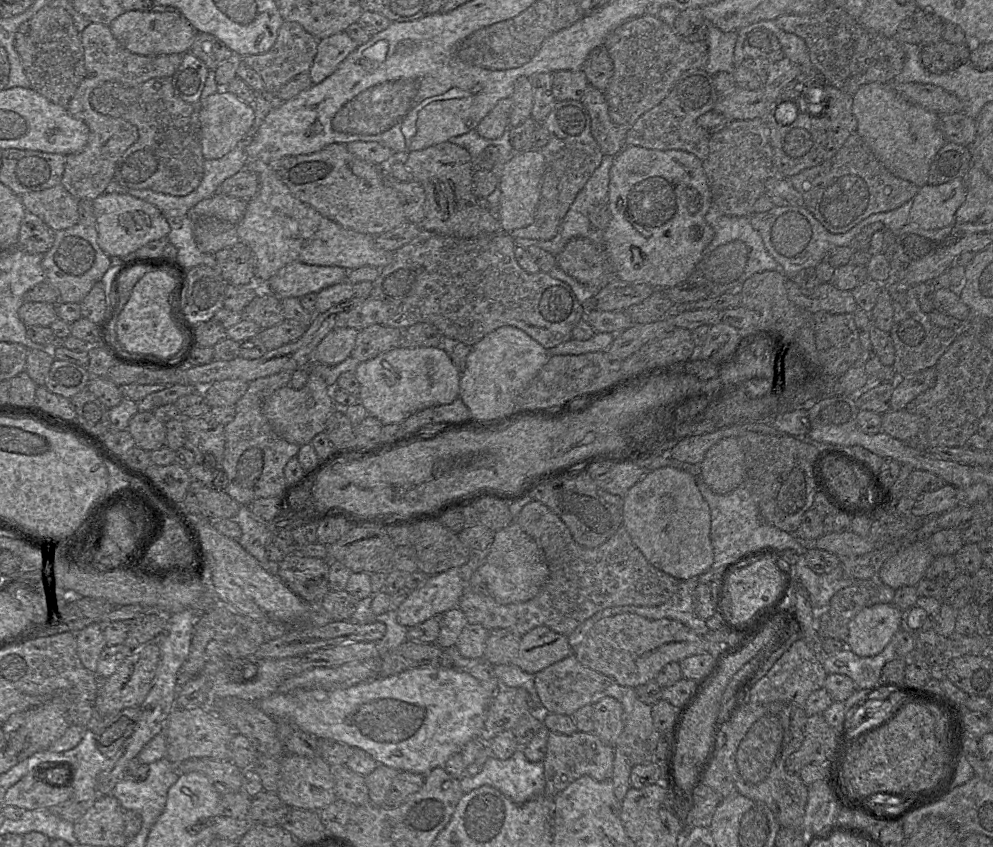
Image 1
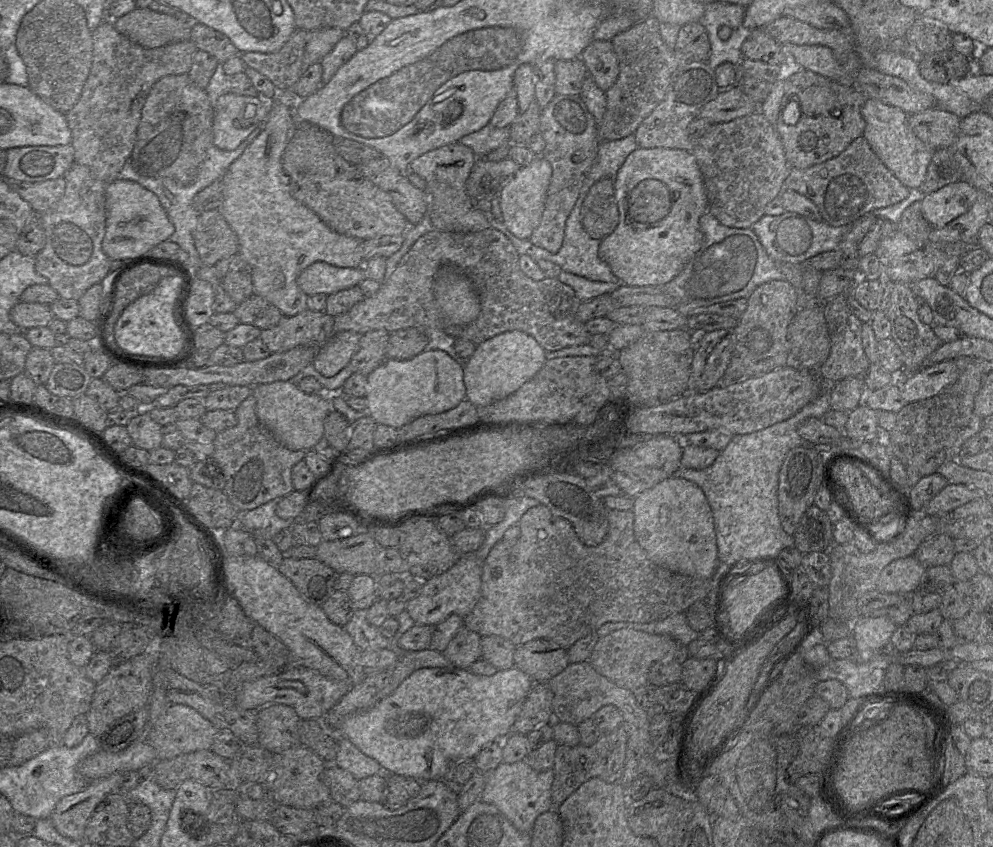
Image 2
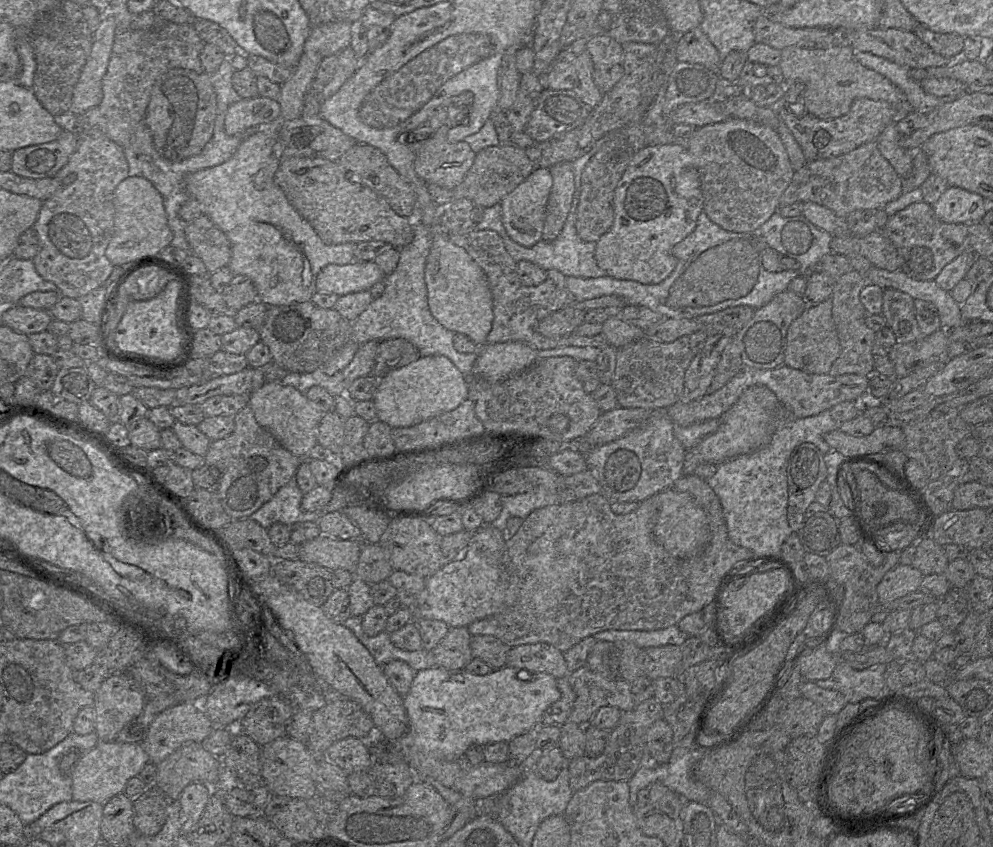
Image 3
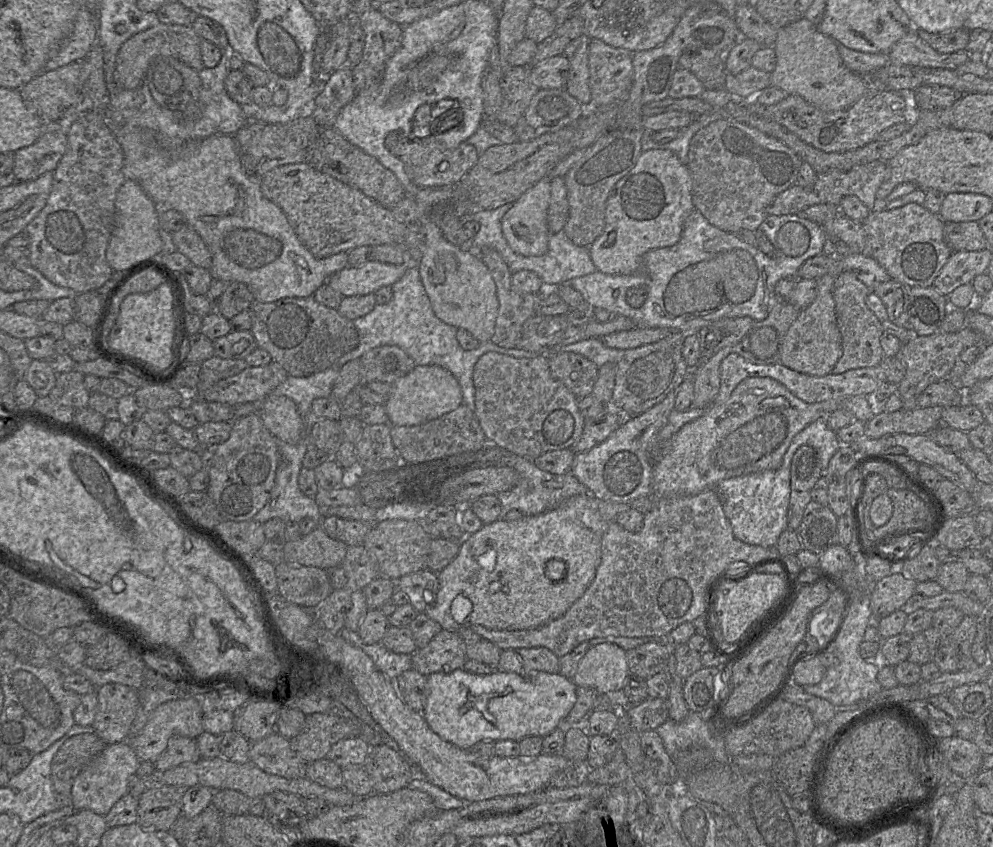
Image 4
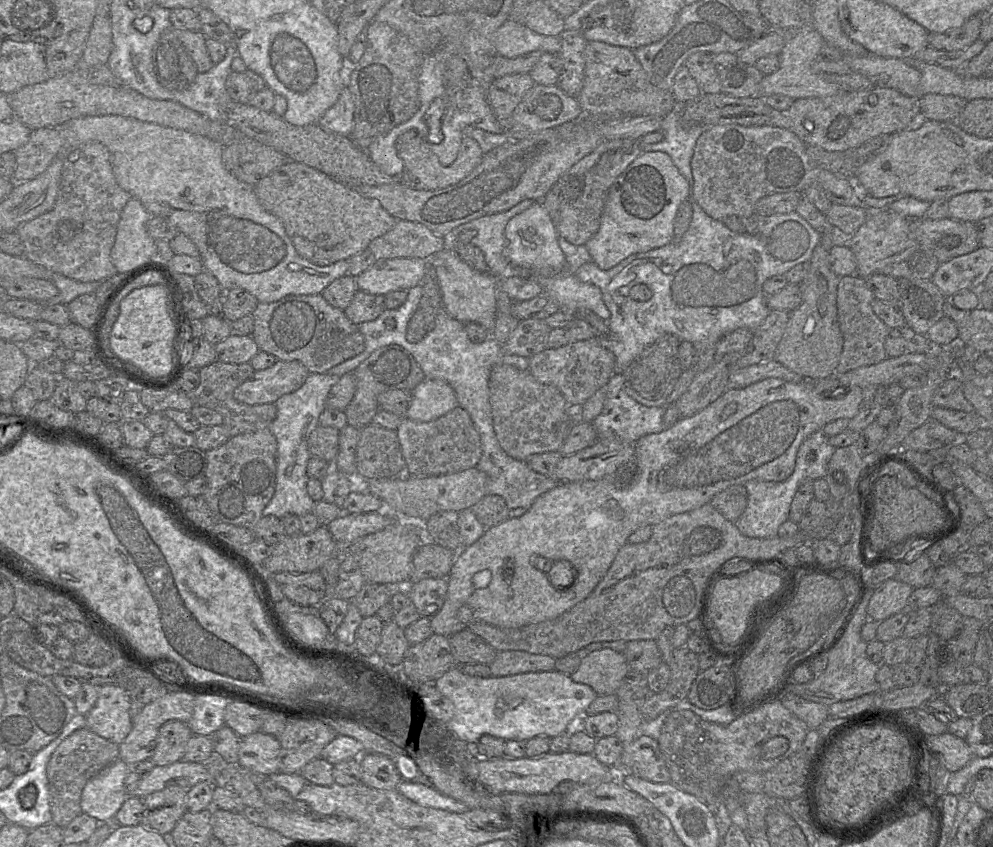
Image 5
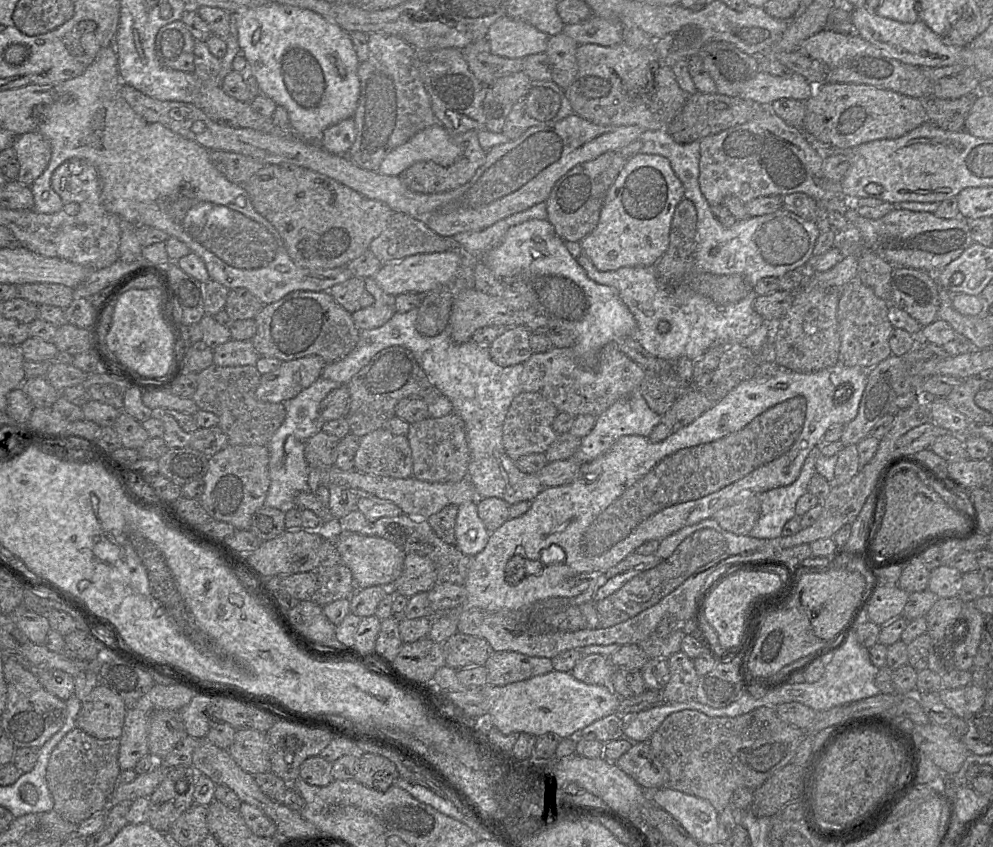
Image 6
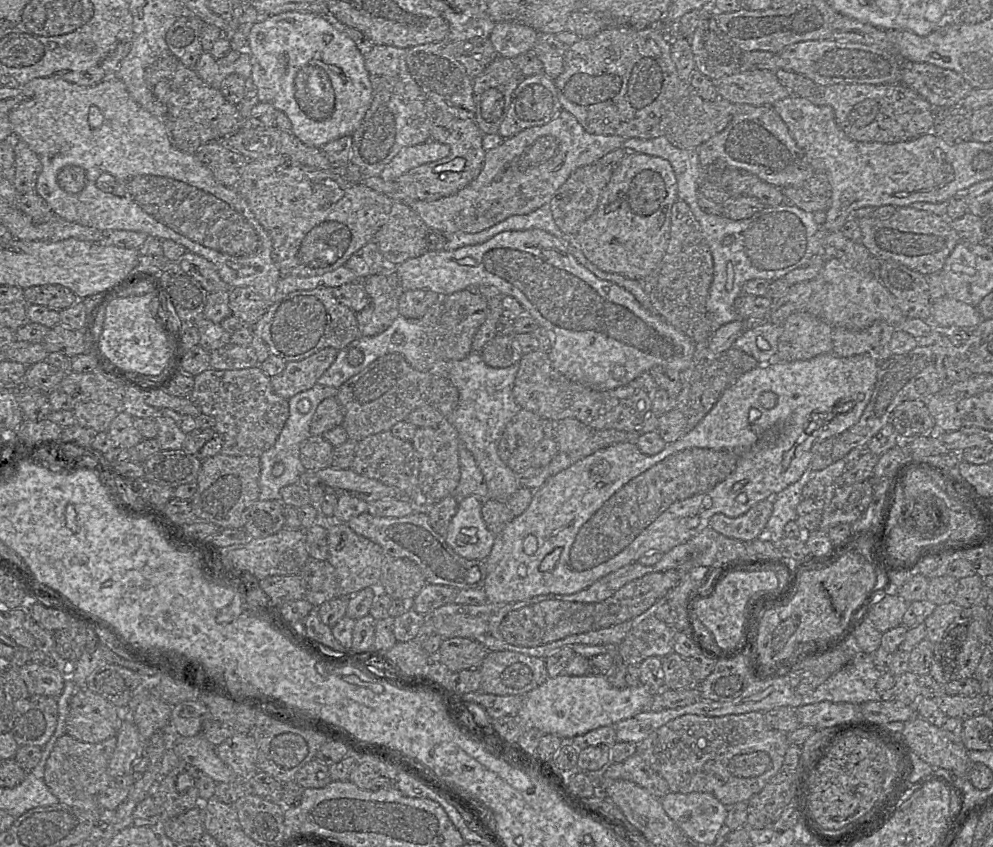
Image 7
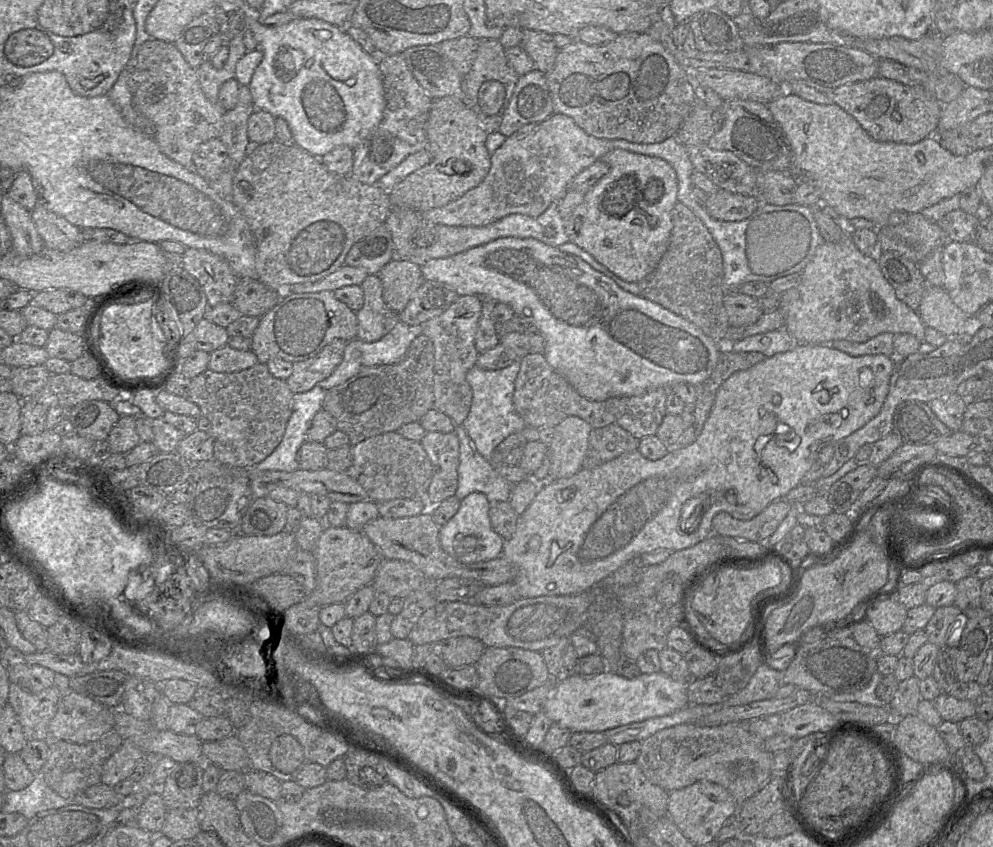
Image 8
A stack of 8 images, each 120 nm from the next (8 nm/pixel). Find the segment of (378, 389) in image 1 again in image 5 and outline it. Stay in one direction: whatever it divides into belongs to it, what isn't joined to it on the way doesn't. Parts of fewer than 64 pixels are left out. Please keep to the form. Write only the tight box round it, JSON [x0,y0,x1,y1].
[405,378,458,421]

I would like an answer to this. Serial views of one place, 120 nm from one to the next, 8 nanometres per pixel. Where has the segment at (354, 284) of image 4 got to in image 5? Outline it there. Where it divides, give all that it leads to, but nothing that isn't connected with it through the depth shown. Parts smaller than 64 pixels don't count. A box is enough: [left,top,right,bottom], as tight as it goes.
[355,259,429,295]

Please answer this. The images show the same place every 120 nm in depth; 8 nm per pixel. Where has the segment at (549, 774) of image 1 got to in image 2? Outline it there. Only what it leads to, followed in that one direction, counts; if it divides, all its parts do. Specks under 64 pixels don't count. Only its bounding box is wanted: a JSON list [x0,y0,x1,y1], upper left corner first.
[551,724,627,809]

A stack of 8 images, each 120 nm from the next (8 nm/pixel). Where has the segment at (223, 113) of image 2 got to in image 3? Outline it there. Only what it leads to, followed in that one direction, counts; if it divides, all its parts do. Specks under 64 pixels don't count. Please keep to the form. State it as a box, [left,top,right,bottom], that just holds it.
[225,99,280,136]

